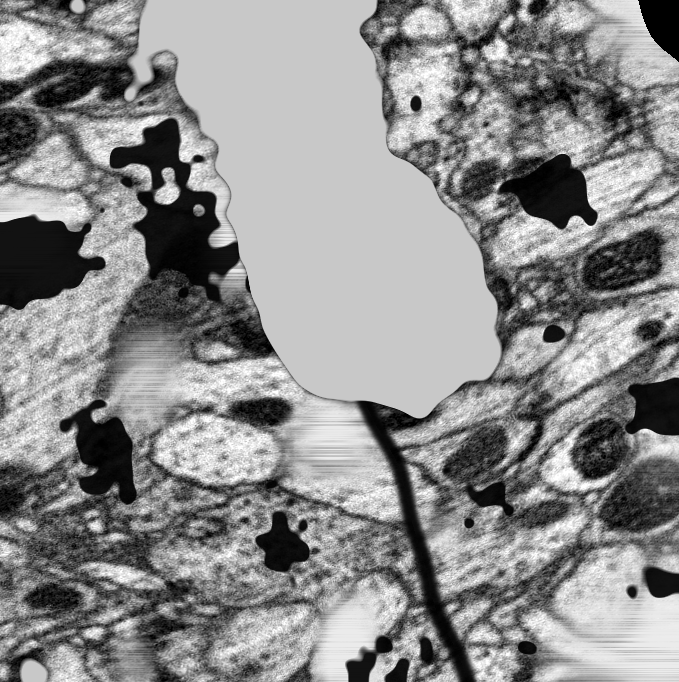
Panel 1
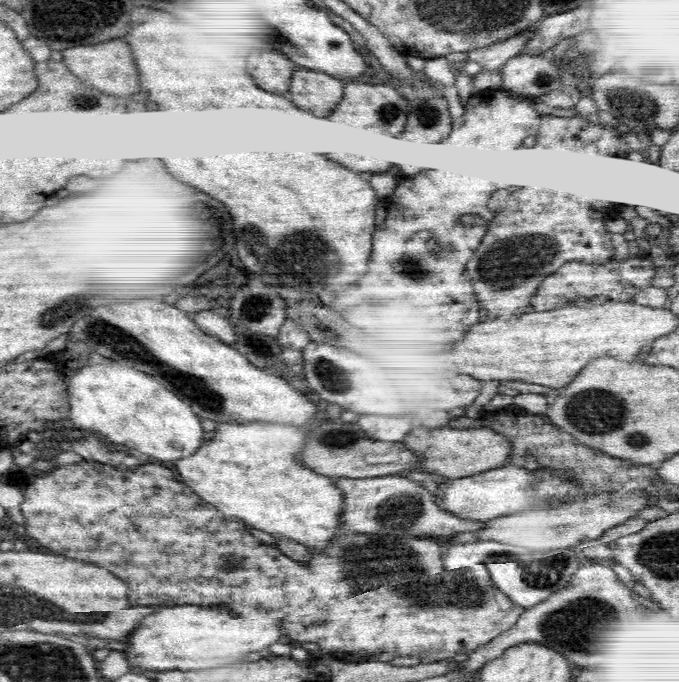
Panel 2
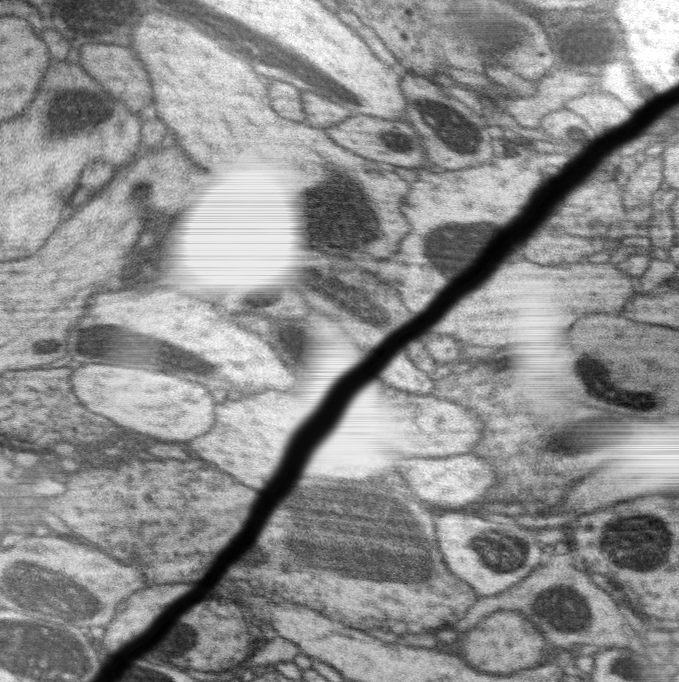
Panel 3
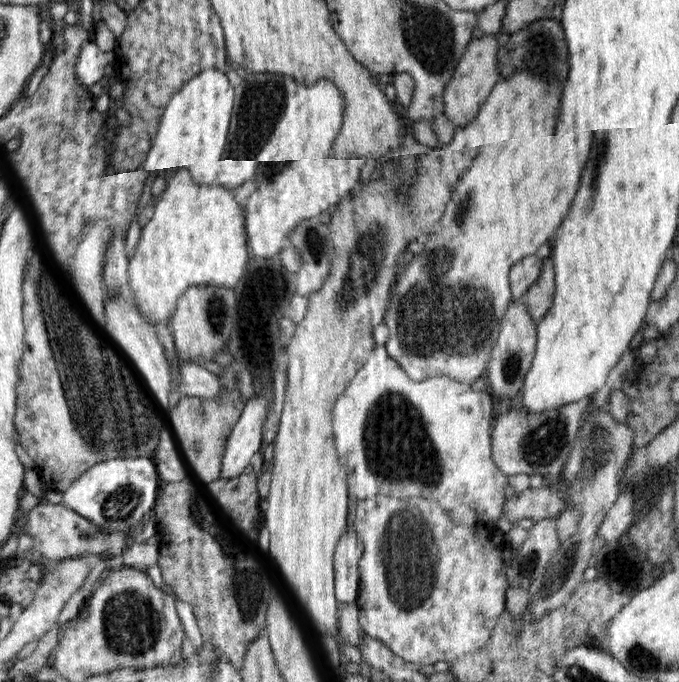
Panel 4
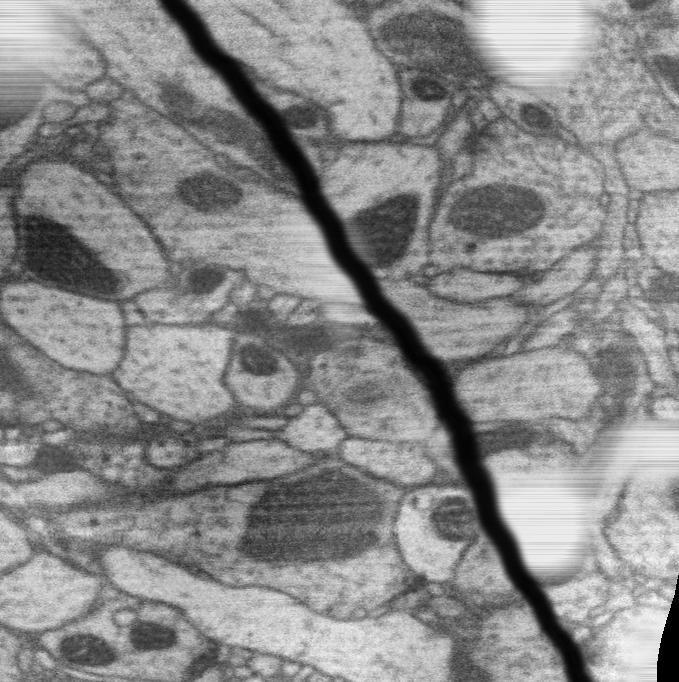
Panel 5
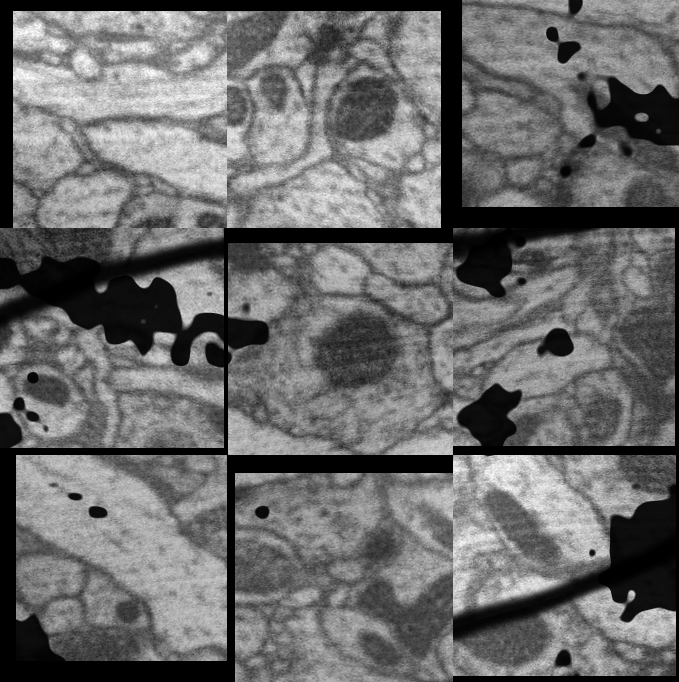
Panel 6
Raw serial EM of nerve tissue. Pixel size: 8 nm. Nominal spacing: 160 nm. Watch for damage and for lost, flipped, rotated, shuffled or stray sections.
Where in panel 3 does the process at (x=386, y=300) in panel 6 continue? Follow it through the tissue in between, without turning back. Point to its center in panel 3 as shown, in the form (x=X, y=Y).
(x=460, y=481)

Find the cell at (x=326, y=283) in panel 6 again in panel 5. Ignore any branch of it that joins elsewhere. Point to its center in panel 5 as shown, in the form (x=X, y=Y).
(x=314, y=430)

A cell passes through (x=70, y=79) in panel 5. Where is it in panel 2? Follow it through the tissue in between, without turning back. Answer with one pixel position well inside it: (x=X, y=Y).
(x=111, y=67)

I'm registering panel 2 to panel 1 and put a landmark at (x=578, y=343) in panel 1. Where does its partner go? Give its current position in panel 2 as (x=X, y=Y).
(x=536, y=470)

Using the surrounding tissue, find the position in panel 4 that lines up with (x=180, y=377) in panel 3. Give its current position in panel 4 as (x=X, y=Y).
(x=248, y=180)

